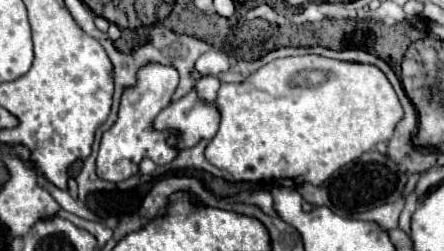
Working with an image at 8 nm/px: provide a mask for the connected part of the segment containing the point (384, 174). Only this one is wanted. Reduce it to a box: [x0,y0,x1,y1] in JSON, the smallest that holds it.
[298,151,408,217]

